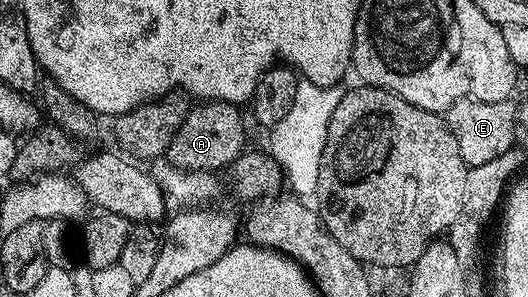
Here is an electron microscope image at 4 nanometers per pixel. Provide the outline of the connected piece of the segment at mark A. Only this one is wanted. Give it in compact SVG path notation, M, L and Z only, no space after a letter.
M206 100L192 105L175 138L171 142L167 153L167 160L172 167L181 168L184 172L216 173L216 168L228 169L238 156L242 155L245 144L245 124L241 121L242 109L236 104L228 104L222 100Z

